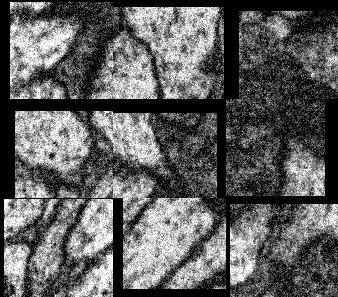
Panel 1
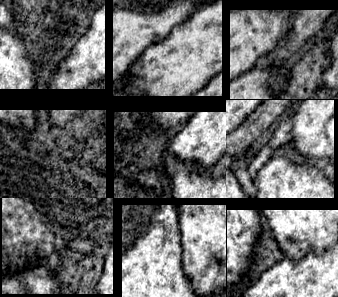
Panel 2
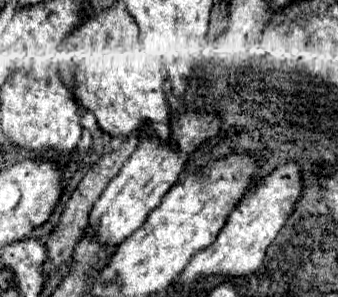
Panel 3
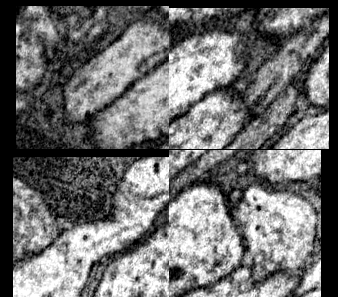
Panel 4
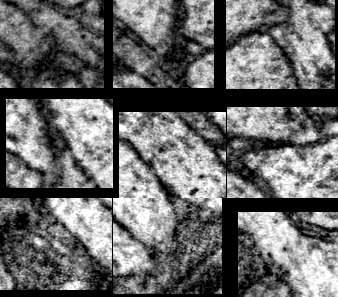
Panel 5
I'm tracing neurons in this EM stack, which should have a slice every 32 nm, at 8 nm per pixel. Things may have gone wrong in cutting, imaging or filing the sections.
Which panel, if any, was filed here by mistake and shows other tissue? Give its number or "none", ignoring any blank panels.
none

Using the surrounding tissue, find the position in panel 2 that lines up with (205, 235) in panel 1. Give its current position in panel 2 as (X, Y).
(153, 48)

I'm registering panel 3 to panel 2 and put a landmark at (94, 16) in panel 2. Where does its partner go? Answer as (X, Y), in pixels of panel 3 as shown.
(262, 260)

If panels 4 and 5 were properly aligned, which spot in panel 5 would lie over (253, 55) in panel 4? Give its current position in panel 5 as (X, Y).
(48, 58)

